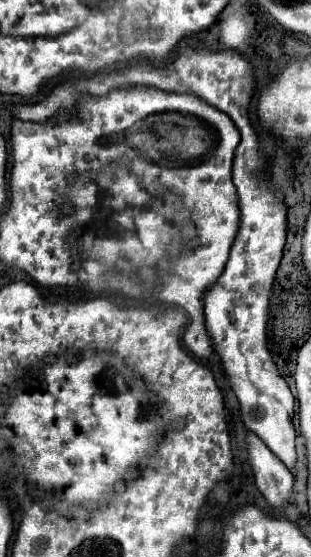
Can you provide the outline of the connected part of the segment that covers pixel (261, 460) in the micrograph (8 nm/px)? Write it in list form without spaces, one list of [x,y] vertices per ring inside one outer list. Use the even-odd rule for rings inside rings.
[[[247,432],[247,452],[259,492],[273,508],[285,506],[289,496],[293,494],[291,470],[287,470],[287,466],[279,462],[279,458],[267,448],[267,444],[263,444],[263,440],[251,432]]]

